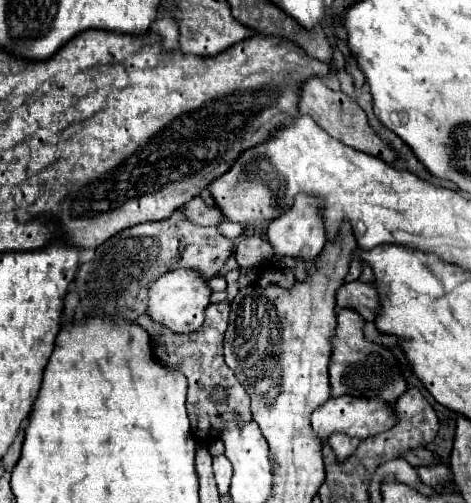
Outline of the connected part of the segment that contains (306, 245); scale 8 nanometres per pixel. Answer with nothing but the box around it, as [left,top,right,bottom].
[267,195,325,261]

